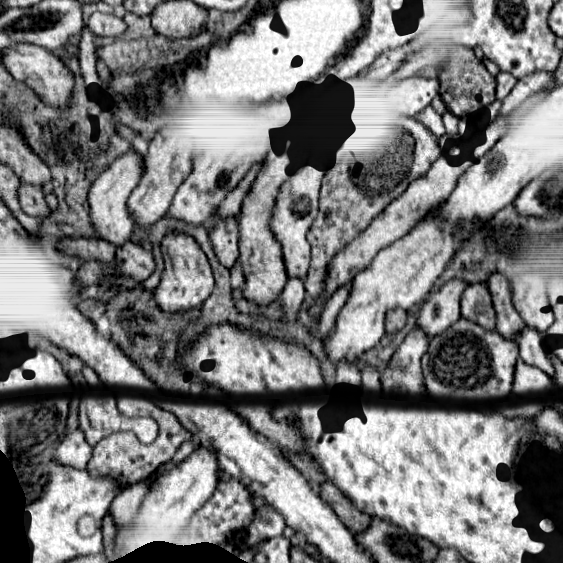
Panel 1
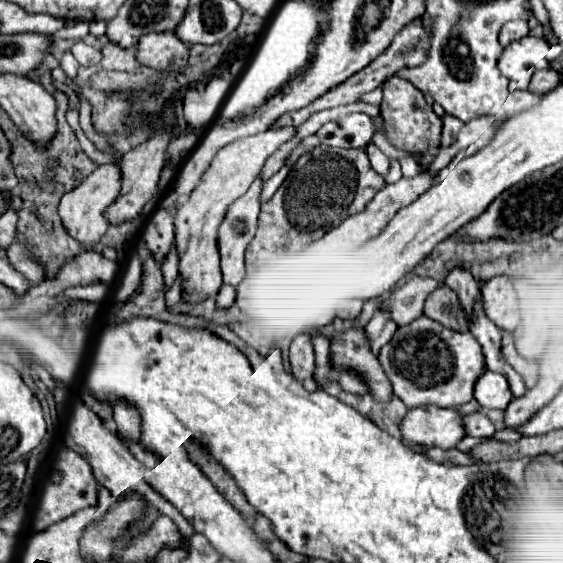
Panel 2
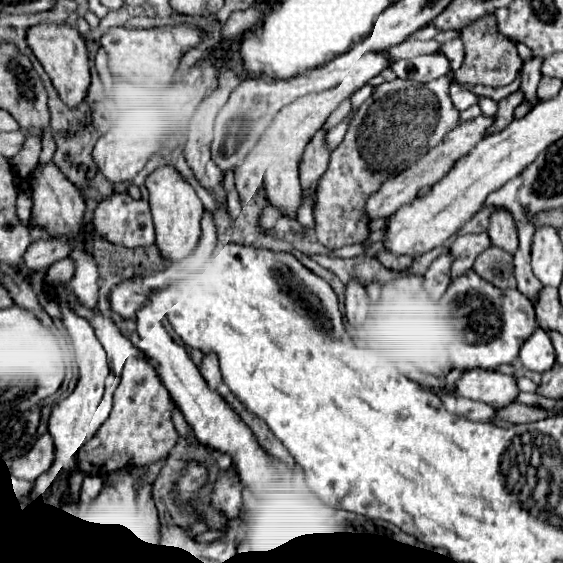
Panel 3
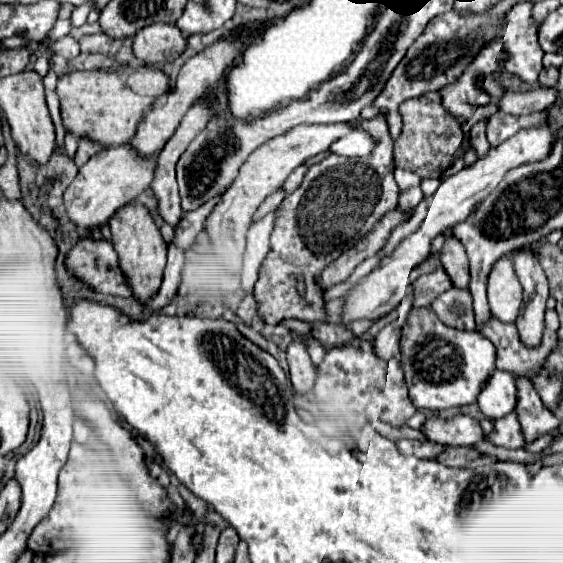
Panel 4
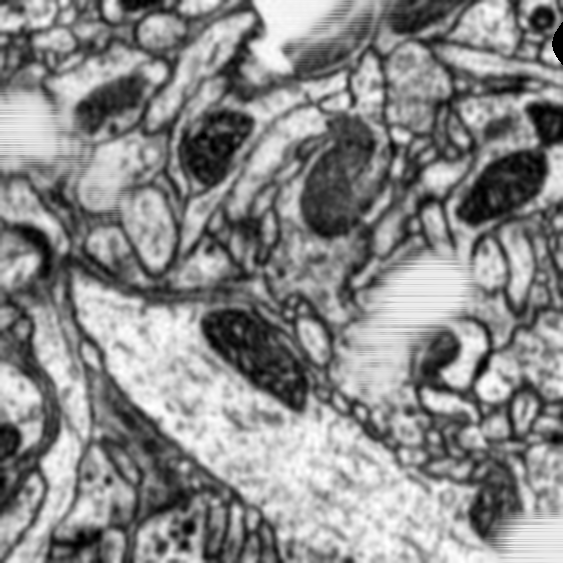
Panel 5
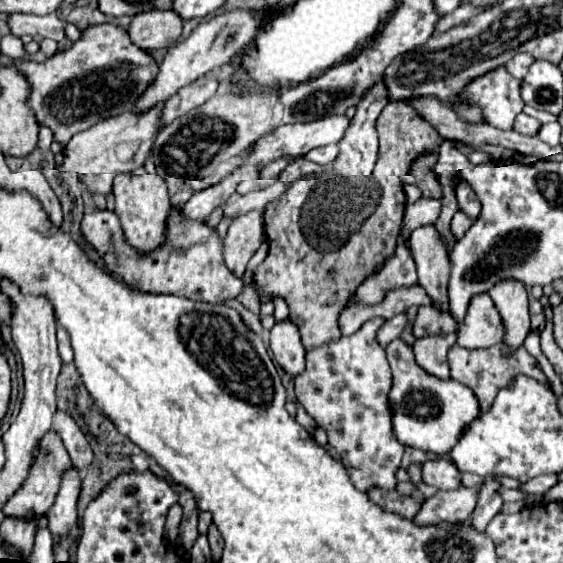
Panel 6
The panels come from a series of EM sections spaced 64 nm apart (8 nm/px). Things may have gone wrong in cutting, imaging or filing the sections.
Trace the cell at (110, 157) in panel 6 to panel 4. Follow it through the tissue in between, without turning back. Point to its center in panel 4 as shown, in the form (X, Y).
(115, 177)

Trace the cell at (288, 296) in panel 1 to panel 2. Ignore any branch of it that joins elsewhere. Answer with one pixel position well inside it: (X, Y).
(227, 296)

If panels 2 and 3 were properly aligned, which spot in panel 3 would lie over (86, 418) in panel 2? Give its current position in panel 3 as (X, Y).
(174, 354)

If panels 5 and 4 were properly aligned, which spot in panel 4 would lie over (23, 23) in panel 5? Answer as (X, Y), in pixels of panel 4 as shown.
(26, 27)

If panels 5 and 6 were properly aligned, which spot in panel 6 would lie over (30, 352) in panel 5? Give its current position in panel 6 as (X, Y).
(5, 329)

